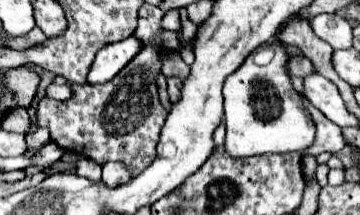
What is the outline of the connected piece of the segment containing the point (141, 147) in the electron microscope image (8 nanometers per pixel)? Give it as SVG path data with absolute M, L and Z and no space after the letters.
M144 45L112 83L72 85L74 97L68 101L44 97L38 105L38 125L48 127L54 143L62 149L84 155L100 165L106 161L120 161L128 167L130 175L136 177L156 159L156 143L168 115L158 99L156 75L160 67L160 51Z

